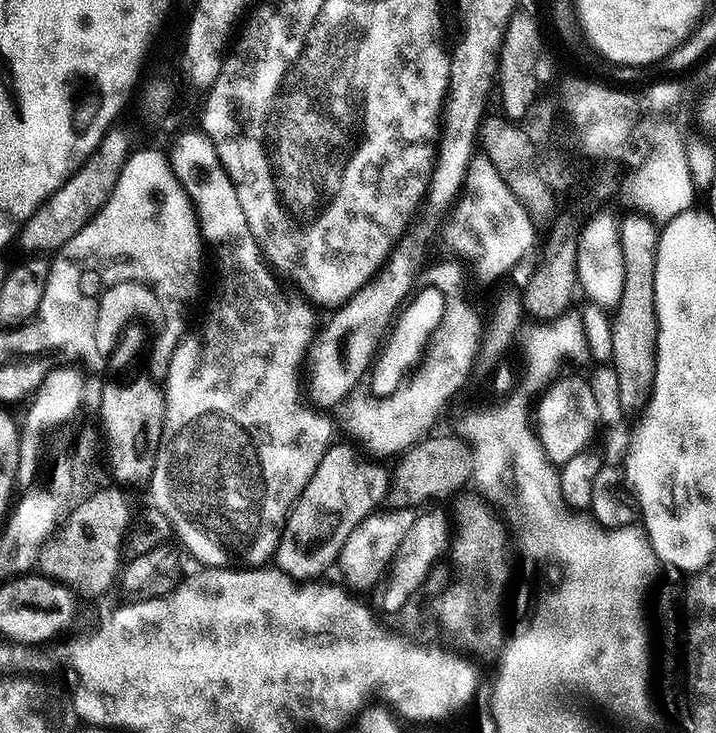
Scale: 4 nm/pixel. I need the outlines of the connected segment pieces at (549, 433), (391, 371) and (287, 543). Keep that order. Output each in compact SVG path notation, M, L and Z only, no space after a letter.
M564 376L556 380L544 392L540 405L534 408L534 424L540 445L549 460L559 466L570 458L581 455L592 440L600 424L597 403L587 379L580 376Z
M434 286L419 289L397 313L392 327L377 353L368 376L369 391L375 396L393 393L407 379L419 363L429 336L438 326L444 312L444 298L440 289Z
M336 442L329 447L322 462L318 462L310 482L306 482L302 494L293 504L288 521L284 524L274 564L295 580L323 577L323 572L339 561L340 552L346 546L346 538L350 538L356 527L373 515L389 495L390 476L384 473L380 465L383 463L365 458L351 443L348 444Z

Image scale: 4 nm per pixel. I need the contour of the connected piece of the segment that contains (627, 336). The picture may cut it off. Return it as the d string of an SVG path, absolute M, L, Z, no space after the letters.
M628 214L619 221L622 265L625 267L622 298L619 299L610 321L612 349L610 364L617 371L619 401L625 414L644 411L652 396L656 373L656 347L658 346L658 318L654 302L654 266L656 247L660 241L657 221L643 214Z

